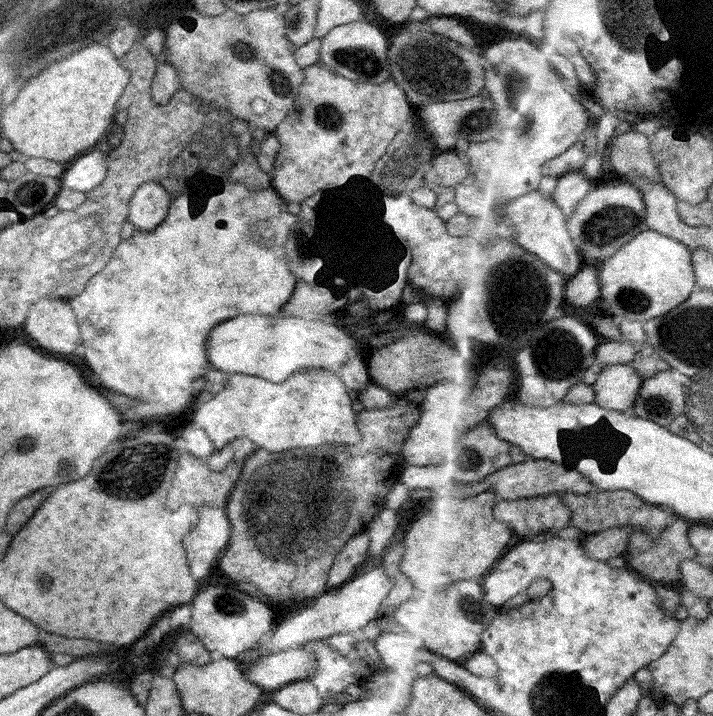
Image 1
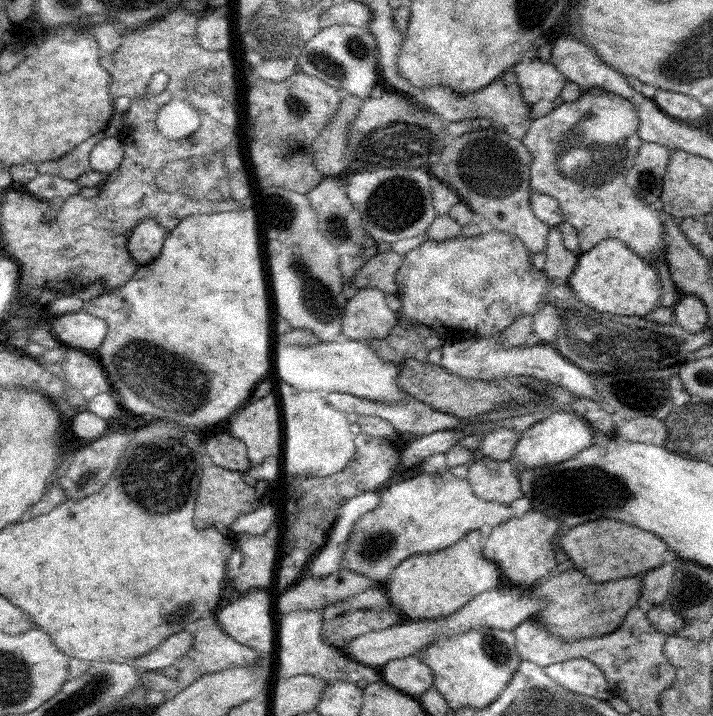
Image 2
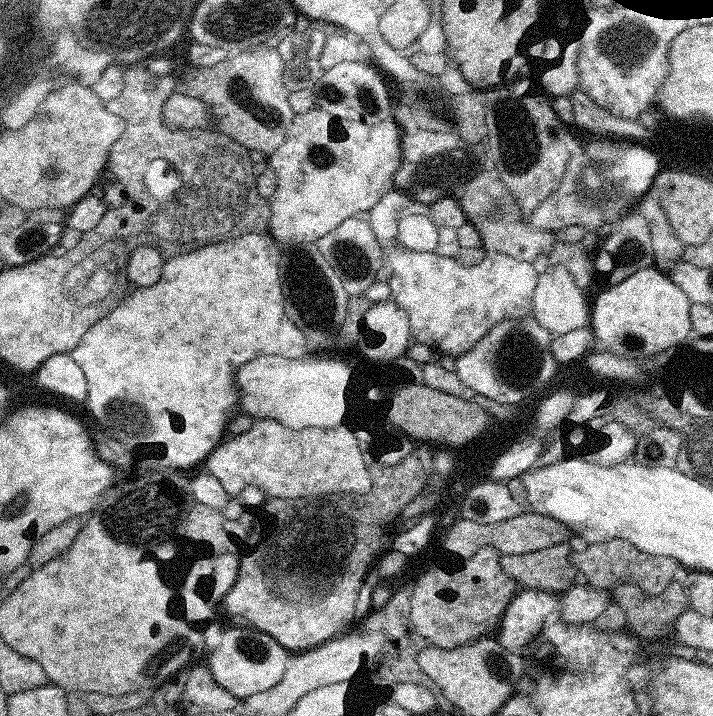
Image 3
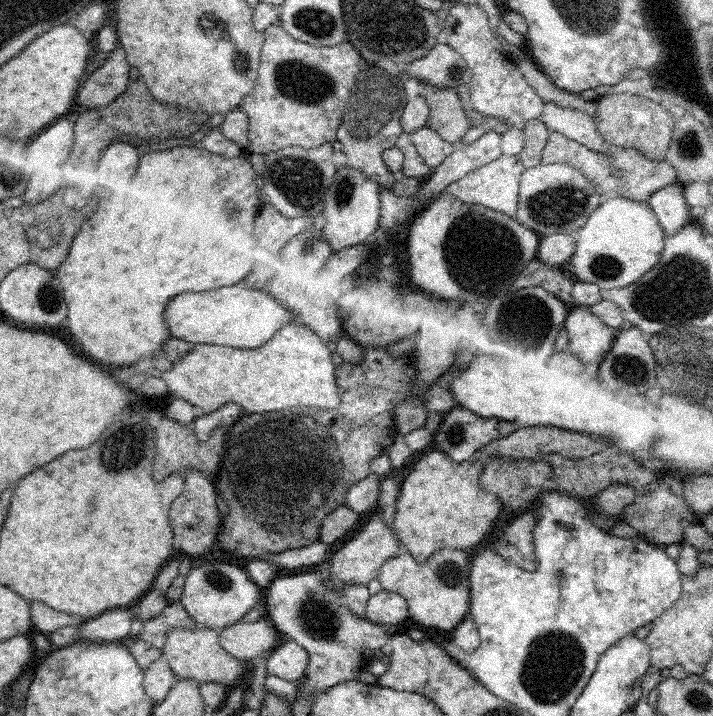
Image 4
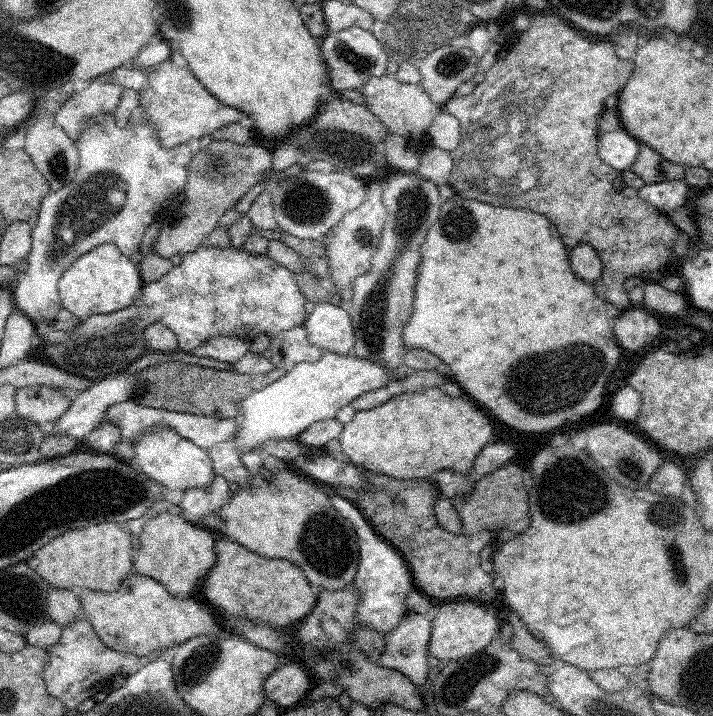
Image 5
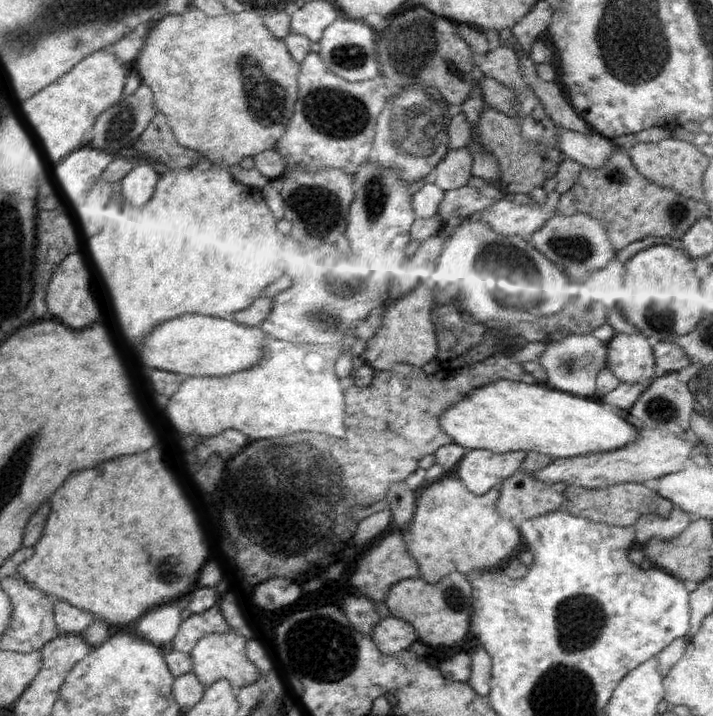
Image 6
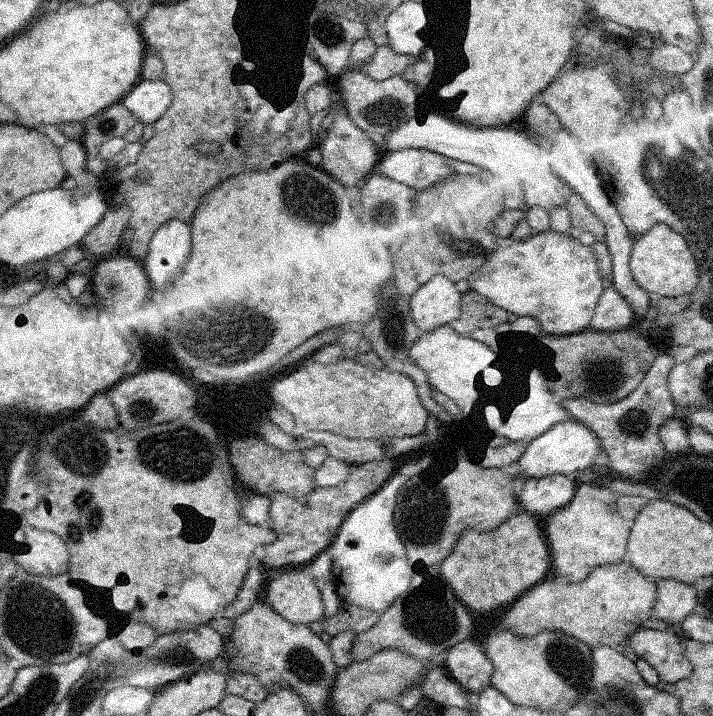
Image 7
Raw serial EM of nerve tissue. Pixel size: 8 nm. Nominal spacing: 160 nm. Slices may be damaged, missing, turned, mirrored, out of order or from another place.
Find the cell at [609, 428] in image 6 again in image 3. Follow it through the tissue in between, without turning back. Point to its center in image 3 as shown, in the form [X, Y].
[663, 512]

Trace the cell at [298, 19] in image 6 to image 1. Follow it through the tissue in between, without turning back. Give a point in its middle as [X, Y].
[334, 9]

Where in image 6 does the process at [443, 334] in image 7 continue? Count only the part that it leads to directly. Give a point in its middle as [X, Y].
[195, 346]

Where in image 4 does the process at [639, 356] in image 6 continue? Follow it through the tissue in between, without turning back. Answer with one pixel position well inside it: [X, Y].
[588, 338]

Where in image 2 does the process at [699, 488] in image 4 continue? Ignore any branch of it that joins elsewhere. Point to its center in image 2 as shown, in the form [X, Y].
[658, 583]

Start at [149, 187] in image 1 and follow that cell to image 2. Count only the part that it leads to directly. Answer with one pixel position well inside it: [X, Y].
[146, 242]

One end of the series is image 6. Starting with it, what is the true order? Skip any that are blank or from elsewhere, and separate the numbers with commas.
6, 4, 1, 3, 2, 5, 7

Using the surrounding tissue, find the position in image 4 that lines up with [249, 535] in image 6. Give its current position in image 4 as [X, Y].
[250, 501]

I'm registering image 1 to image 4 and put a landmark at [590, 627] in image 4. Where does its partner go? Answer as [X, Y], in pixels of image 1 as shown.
[602, 655]

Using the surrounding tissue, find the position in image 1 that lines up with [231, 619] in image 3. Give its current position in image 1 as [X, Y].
[216, 578]

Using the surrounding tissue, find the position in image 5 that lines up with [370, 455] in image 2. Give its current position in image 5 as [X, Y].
[330, 454]

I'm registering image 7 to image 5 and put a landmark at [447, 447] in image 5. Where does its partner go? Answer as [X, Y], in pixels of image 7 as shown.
[315, 407]

